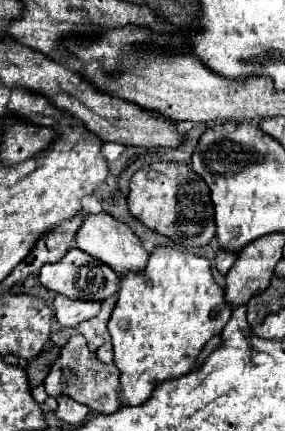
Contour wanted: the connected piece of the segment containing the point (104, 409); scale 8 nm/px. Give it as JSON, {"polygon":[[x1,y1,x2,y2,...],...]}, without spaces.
{"polygon":[[74,334,60,350,60,356,52,364,44,386,46,392,54,398,58,396,68,396,80,404,86,404,90,410,96,410,100,414,112,414,120,408,118,402,118,382,120,382,120,372,116,366,98,362,96,352,90,352,86,346,86,338,82,334]]}

